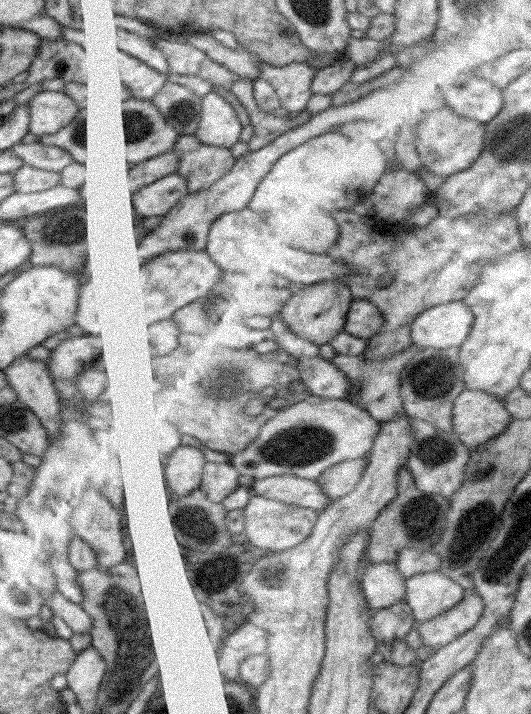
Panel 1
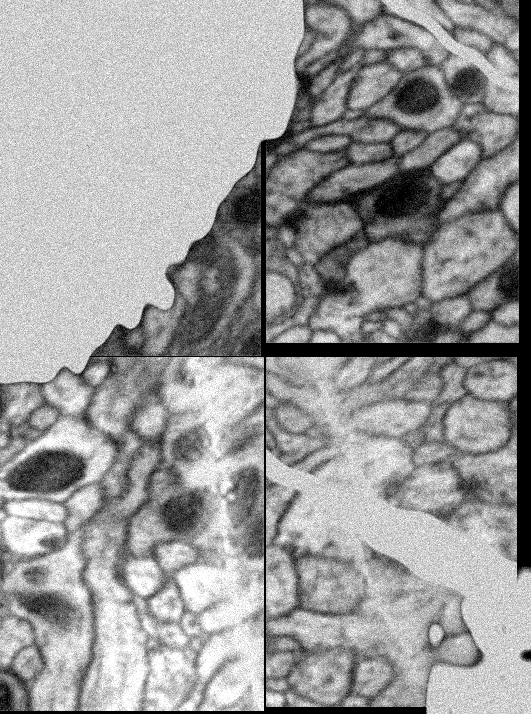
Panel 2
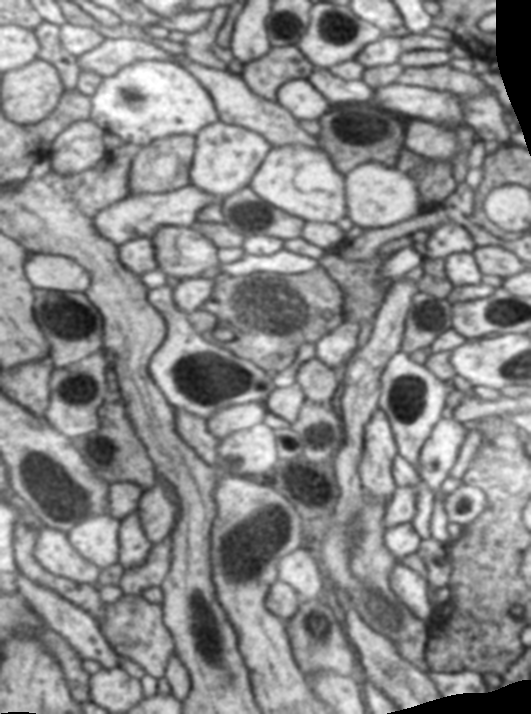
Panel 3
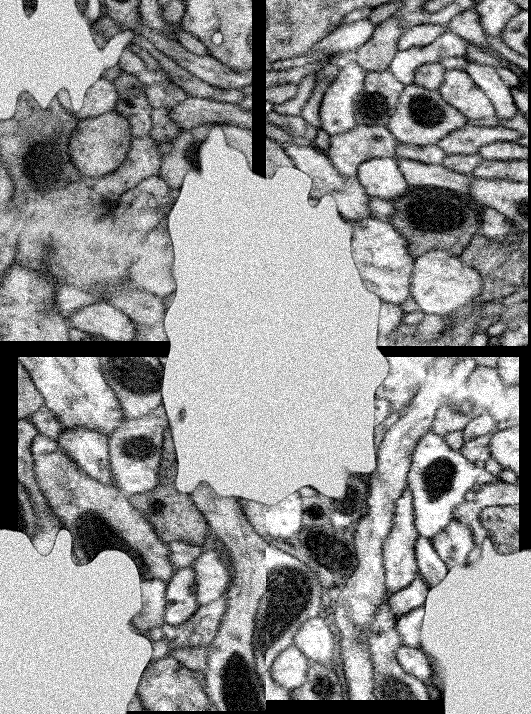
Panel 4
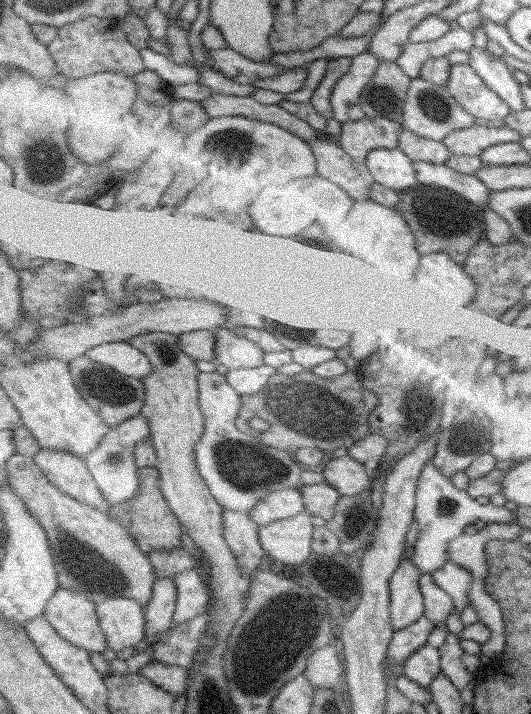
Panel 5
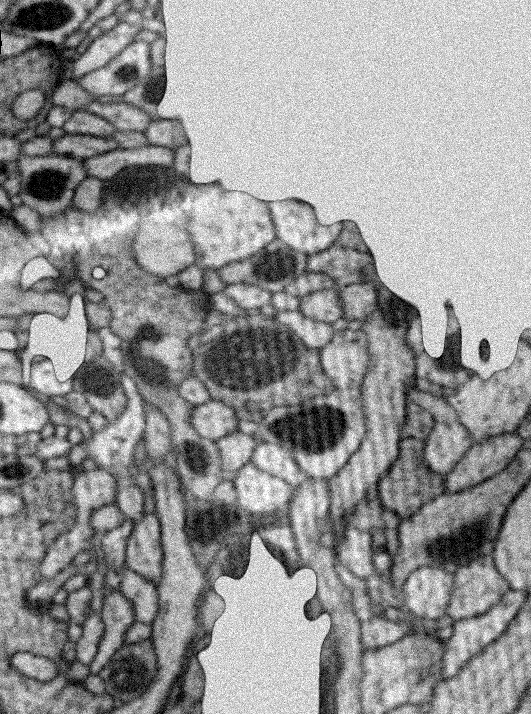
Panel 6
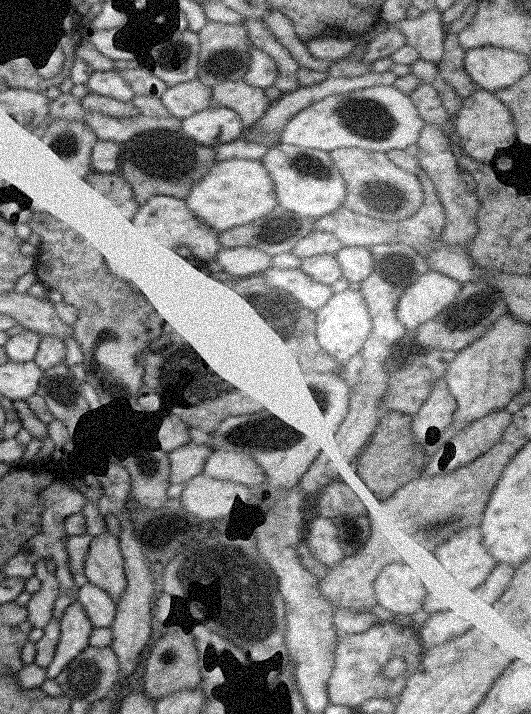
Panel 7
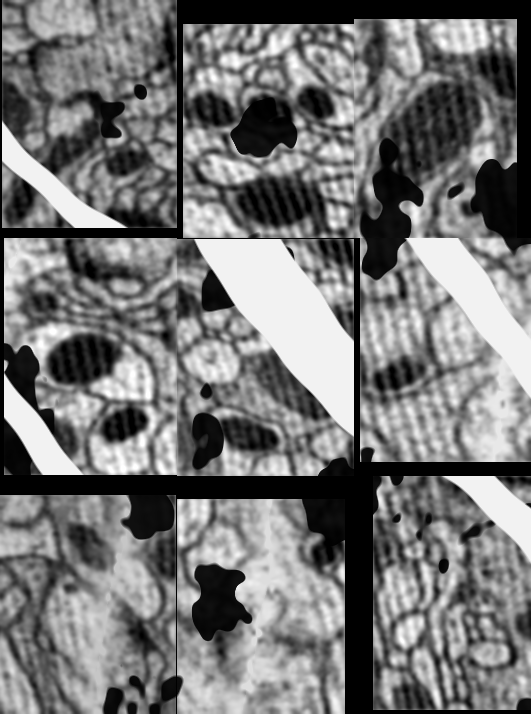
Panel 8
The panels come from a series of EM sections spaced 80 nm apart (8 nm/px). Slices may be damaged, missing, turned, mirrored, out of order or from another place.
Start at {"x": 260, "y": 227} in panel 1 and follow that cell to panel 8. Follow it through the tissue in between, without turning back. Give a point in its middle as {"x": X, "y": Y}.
{"x": 120, "y": 447}

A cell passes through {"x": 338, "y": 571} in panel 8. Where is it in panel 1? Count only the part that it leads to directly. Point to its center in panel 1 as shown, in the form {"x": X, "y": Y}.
{"x": 382, "y": 584}

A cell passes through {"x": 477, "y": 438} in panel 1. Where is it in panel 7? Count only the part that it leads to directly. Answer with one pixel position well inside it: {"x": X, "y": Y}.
{"x": 479, "y": 436}

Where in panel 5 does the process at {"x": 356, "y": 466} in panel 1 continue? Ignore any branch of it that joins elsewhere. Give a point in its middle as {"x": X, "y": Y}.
{"x": 240, "y": 533}

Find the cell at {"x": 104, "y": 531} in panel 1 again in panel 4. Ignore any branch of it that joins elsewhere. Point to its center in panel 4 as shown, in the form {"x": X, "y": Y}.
{"x": 398, "y": 550}

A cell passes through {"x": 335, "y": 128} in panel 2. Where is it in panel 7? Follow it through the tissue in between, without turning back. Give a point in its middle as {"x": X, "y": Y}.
{"x": 141, "y": 82}

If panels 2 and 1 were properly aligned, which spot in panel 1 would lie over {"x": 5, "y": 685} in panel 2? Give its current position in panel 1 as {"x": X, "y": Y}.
{"x": 232, "y": 693}

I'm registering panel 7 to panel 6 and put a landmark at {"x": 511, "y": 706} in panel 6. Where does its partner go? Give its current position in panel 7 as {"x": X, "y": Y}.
{"x": 479, "y": 703}

